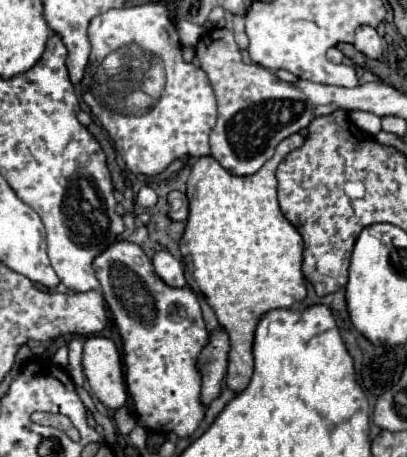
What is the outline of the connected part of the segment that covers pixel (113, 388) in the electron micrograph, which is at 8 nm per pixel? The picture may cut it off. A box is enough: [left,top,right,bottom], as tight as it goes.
[82,336,126,410]

